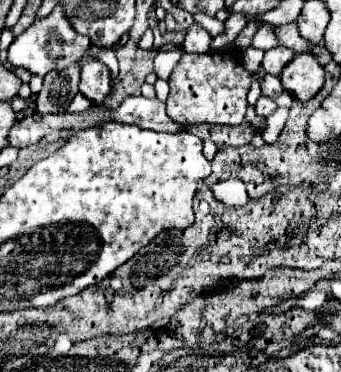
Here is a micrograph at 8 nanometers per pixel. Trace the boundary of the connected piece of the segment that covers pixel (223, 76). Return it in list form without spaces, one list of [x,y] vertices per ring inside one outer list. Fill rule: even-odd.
[[[210,51],[186,53],[170,77],[168,117],[180,125],[192,123],[218,123],[238,125],[244,121],[252,73],[242,65],[240,51]]]

